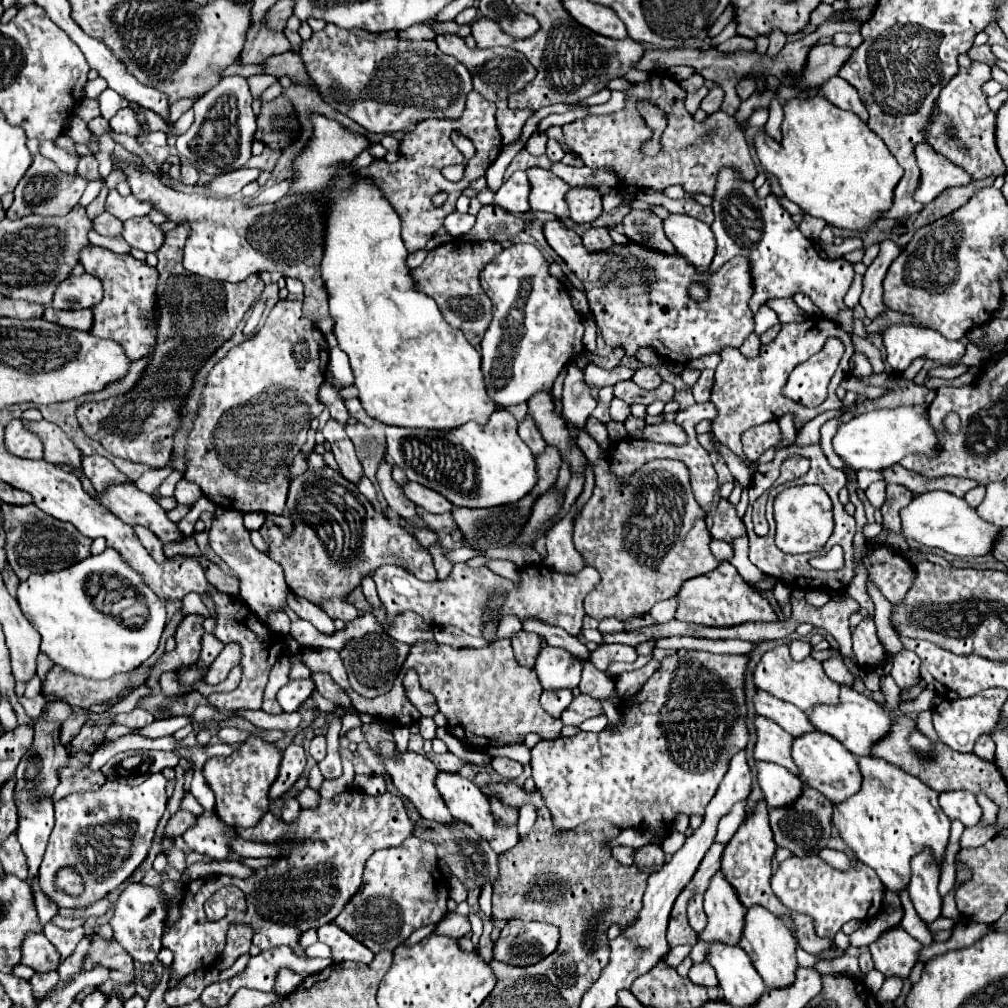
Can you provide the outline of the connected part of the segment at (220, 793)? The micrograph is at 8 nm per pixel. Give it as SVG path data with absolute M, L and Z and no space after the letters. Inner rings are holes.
M250 737L230 757L210 757L204 767L204 779L216 795L216 813L228 825L258 825L262 815L268 811L268 789L278 777L282 753L258 737Z

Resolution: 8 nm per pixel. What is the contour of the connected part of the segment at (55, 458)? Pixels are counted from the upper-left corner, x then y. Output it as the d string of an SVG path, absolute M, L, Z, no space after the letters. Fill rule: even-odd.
M44 419L34 421L34 423L24 421L24 425L42 439L44 459L48 463L70 465L74 469L82 469L82 457L80 457L78 447L66 437L66 433L58 425L50 423L50 421L44 421Z

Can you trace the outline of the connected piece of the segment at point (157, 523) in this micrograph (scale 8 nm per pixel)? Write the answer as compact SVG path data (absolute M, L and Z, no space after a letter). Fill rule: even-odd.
M132 481L108 487L106 493L98 493L96 497L100 505L108 507L128 525L148 527L162 543L176 543L186 537L176 523L166 517L166 511L148 493L138 491Z

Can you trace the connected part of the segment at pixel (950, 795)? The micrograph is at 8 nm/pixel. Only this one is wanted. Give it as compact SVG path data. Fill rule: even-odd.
M948 791L940 795L940 805L948 819L958 819L964 827L974 827L982 819L982 809L976 801L974 793L966 791Z

